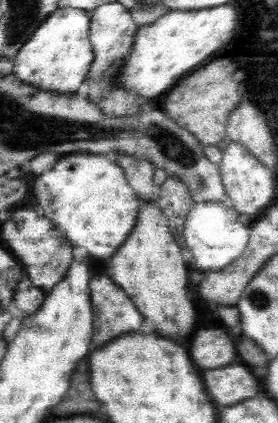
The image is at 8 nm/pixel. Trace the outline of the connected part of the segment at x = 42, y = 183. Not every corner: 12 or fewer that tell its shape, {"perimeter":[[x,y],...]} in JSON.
{"perimeter":[[107,154],[59,156],[30,189],[72,245],[107,261],[142,205]]}

